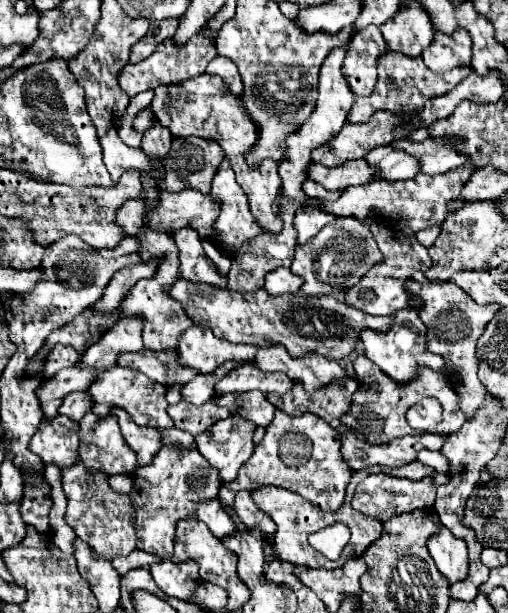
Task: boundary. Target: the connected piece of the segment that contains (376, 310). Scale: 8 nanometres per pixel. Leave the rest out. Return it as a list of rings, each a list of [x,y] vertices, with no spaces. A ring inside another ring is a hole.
[[[372,221],[370,231],[372,231],[384,259],[380,263],[376,263],[358,281],[358,285],[344,291],[344,303],[348,303],[350,307],[356,307],[356,309],[362,309],[370,315],[392,315],[394,311],[408,307],[408,295],[404,291],[404,281],[410,279],[414,271],[426,271],[432,265],[432,259],[430,259],[426,247],[422,247],[416,239],[408,239],[406,235],[400,235],[400,231],[396,231],[394,227]]]

